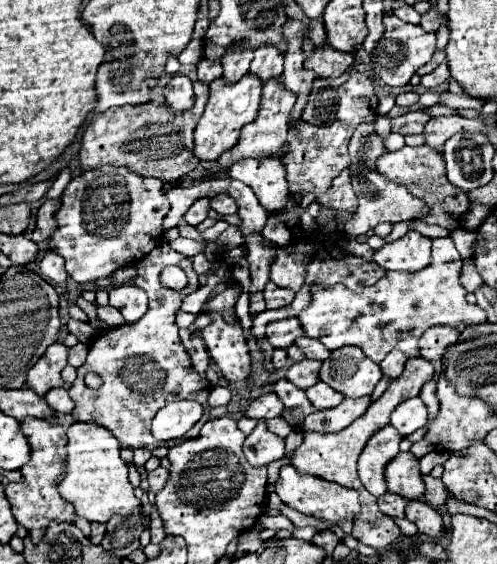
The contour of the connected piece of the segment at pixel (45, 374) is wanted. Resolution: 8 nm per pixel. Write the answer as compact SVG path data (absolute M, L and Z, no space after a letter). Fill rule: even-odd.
M53 343L49 347L49 351L43 355L43 359L39 359L39 363L35 363L35 367L31 367L25 385L41 397L51 389L61 387L63 385L61 369L67 365L67 353L69 353L67 345Z

